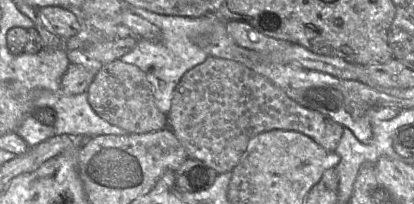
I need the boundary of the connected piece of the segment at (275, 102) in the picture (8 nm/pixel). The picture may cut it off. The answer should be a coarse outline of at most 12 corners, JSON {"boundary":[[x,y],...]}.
{"boundary":[[213,56],[186,71],[167,127],[231,172],[250,140],[300,132],[334,152],[344,127],[263,75]]}

